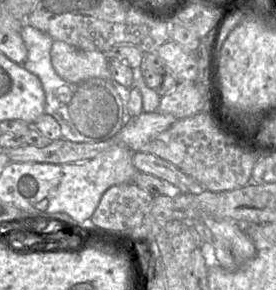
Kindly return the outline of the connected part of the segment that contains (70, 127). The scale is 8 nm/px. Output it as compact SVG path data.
M25 22L20 34L27 48L27 58L22 66L40 79L45 93L45 113L59 123L62 138L76 143L98 143L116 135L130 117L127 117L127 110L113 82L97 77L77 83L63 80L51 62L54 39Z

